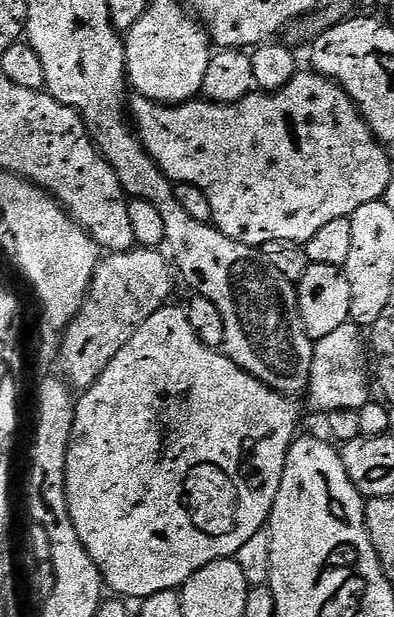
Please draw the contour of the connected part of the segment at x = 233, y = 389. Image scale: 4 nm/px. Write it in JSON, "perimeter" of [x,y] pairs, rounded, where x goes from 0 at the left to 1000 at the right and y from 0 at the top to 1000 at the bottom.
{"perimeter":[[[414,498],[383,511],[350,532],[345,543],[325,549],[315,569],[274,588],[264,608],[244,614],[239,626],[195,645],[188,660],[188,690],[168,739],[168,807],[183,835],[183,848],[203,867],[203,880],[234,900],[244,919],[259,929],[266,953],[310,971],[358,971],[396,964],[419,955],[459,956],[497,925],[541,909],[591,904],[640,874],[640,867],[678,856],[685,830],[701,815],[701,796],[711,796],[711,776],[726,755],[736,720],[749,715],[756,695],[754,648],[713,637],[698,637],[635,605],[622,605],[571,571],[530,566],[487,536],[470,499]]]}

